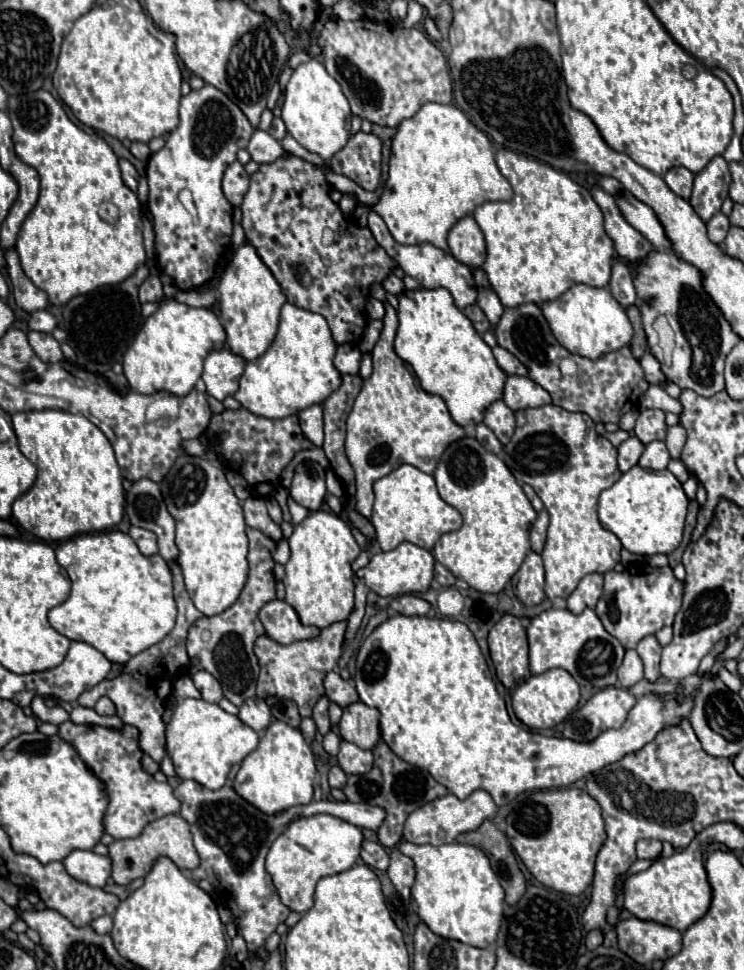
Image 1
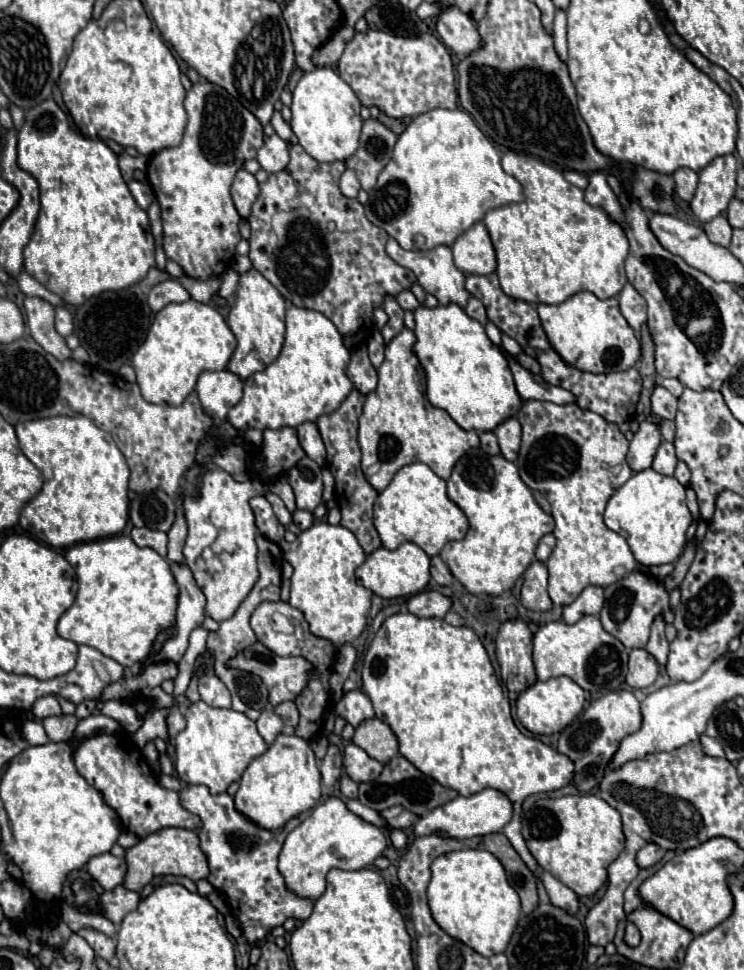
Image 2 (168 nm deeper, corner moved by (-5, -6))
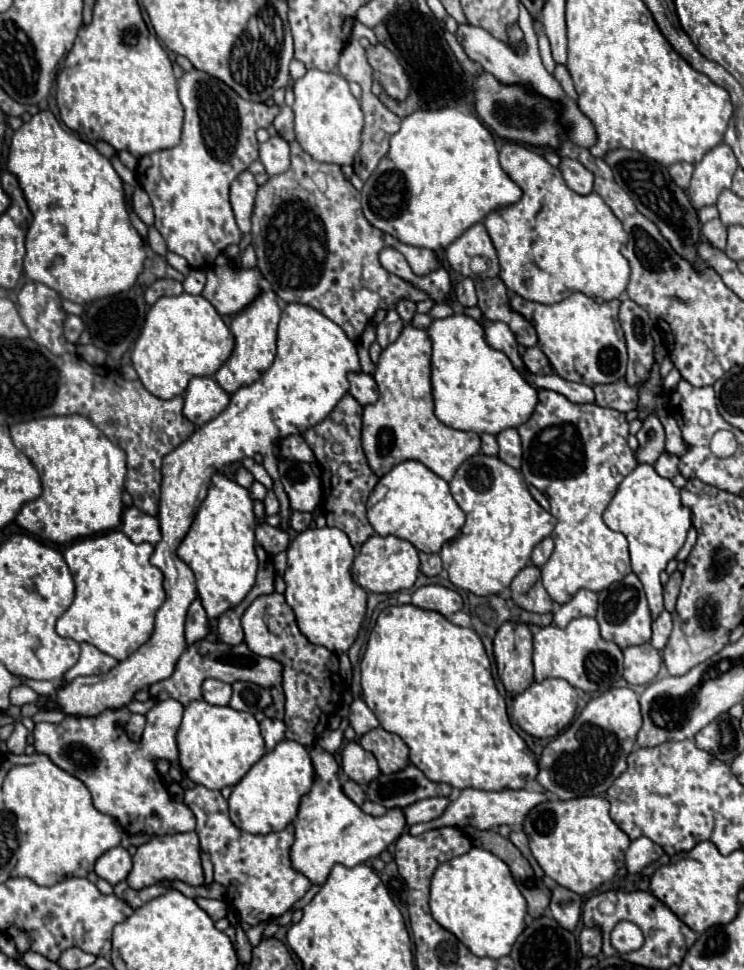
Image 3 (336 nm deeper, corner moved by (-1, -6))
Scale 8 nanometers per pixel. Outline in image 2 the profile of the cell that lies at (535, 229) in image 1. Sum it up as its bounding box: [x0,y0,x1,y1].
[484,151,628,305]

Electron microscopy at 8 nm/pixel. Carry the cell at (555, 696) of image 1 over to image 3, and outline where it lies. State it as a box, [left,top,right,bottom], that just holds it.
[511,679,576,737]

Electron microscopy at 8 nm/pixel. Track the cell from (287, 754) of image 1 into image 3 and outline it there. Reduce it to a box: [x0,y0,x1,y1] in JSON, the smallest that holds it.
[228,741,314,835]

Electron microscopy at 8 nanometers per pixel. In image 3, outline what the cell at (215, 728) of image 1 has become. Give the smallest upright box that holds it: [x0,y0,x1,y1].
[176,701,266,789]

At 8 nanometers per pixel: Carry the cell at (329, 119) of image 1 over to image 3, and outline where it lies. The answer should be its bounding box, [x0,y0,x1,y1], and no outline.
[294,69,364,165]

